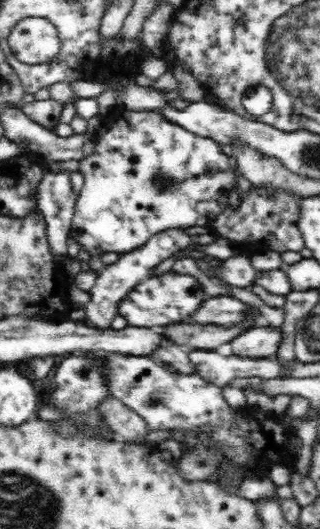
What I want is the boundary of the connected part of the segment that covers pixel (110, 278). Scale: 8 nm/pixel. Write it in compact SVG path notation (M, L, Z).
M168 229L165 232L153 235L144 245L138 246L136 249L119 254L119 259L112 264L108 264L100 274L97 274L94 286L90 289L90 301L86 305L85 319L90 325L100 330L110 329L110 324L114 316L118 315L117 305L122 301L130 290L139 284L146 275L151 275L152 269L162 263L164 259L168 259L176 251L186 250L192 243L192 239L186 234L185 229Z

